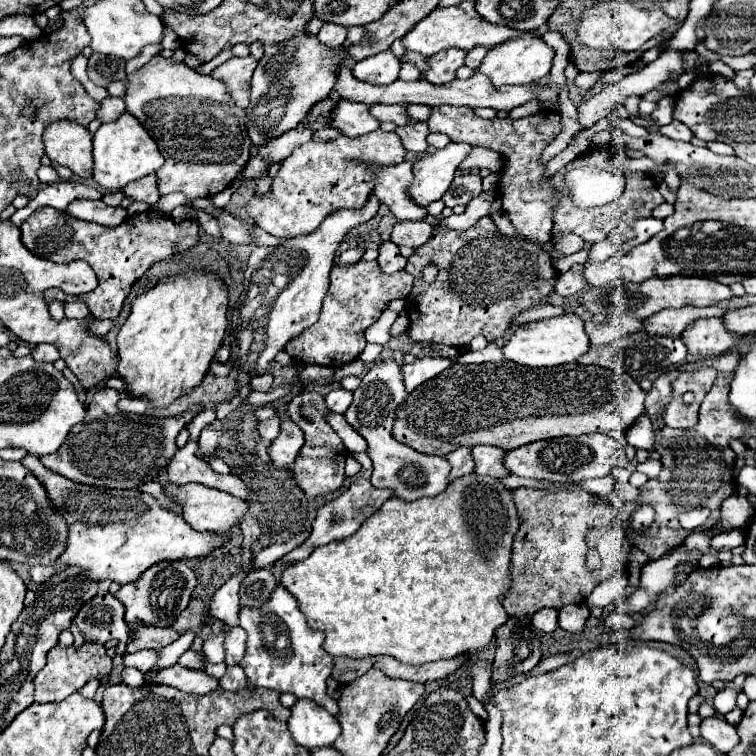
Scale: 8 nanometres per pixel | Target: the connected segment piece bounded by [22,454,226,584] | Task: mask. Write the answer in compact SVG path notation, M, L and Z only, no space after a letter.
M28 454L24 466L44 484L50 504L64 516L68 524L66 548L48 566L32 566L30 578L42 584L56 576L58 566L78 566L88 580L114 580L118 584L134 582L146 568L162 560L186 560L206 556L226 542L226 536L196 532L178 514L162 508L152 494L140 490L110 490L72 482L42 466L42 462Z

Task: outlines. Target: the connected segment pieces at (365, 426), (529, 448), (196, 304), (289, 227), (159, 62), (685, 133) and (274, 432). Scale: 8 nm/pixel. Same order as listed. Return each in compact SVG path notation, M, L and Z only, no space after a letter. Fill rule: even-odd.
M394 360L380 362L372 366L364 376L360 386L352 392L354 400L350 408L344 412L346 422L362 434L362 438L368 442L366 454L370 456L374 468L372 468L372 486L376 488L390 488L396 492L402 500L416 500L424 496L436 496L446 490L450 464L446 458L440 456L428 456L422 452L412 450L410 446L398 442L392 436L392 426L396 420L396 408L404 402L406 390L400 376L400 366Z
M588 434L588 436L568 436L562 440L540 440L514 448L504 456L504 466L508 472L522 478L542 478L552 482L580 482L586 478L608 476L616 466L628 466L628 458L622 446L608 434Z
M212 270L180 272L162 278L132 302L132 312L118 332L118 372L132 396L146 396L154 406L168 406L198 386L222 344L228 320L228 286Z
M374 130L360 138L338 136L328 142L314 142L296 148L288 156L278 176L272 182L272 192L264 198L254 196L248 204L248 214L254 224L278 238L296 238L316 232L322 220L338 210L360 210L372 194L376 166L388 168L404 162L406 148L396 132Z
M154 56L146 66L128 76L126 84L126 110L138 118L138 122L156 140L160 154L164 156L162 168L156 172L156 182L160 196L182 192L188 198L214 196L228 188L238 172L244 168L252 142L248 140L244 110L228 96L228 86L210 74L200 74L184 62L174 62L170 58Z
M672 120L672 122L666 124L666 126L660 126L660 134L668 136L668 138L672 138L672 140L682 140L682 142L690 142L692 136L694 136L694 134L692 134L682 122L678 122L678 120Z
M274 416L270 420L264 420L258 424L258 432L266 442L274 442L276 436L280 436L280 418Z

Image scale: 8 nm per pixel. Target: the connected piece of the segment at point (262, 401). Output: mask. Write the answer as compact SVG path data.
M280 386L280 388L272 390L272 392L266 392L266 394L262 394L262 392L252 392L252 394L248 394L244 400L246 400L248 404L252 404L254 408L260 408L260 406L272 404L272 402L276 402L278 398L286 396L286 394L290 392L290 388L292 388L292 386Z

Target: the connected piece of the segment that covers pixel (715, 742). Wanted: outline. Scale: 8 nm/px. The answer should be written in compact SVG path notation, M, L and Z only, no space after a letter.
M722 716L702 718L700 732L702 732L702 738L708 740L708 744L712 744L712 747L722 754L728 754L738 744L736 728L730 726Z

